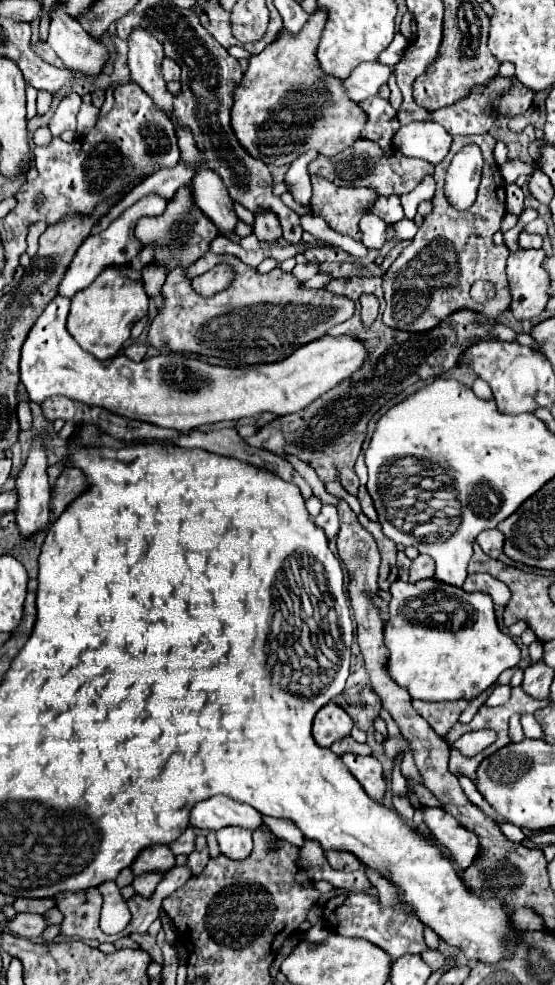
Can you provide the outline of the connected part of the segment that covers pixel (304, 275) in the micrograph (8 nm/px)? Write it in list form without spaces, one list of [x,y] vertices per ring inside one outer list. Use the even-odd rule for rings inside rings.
[[[297,264],[295,266],[295,270],[293,270],[293,276],[299,280],[299,282],[305,282],[307,278],[311,278],[311,276],[315,276],[315,266],[313,264]]]

